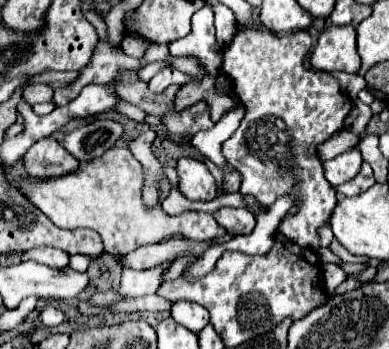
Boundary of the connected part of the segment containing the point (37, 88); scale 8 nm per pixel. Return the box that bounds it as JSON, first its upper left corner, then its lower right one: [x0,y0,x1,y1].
[23,84,53,104]

